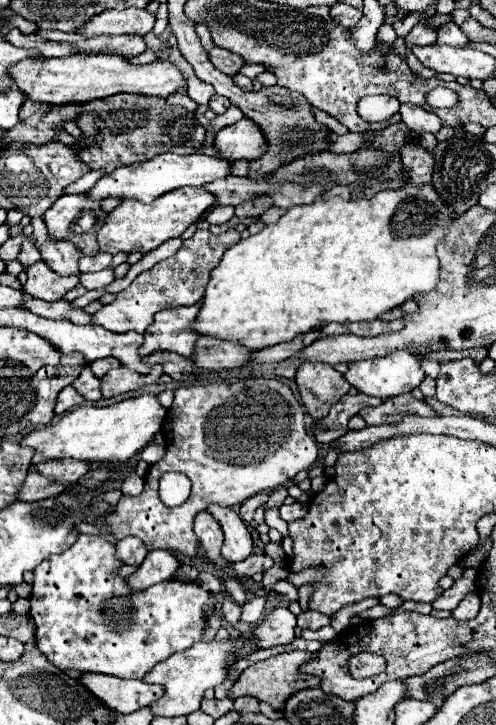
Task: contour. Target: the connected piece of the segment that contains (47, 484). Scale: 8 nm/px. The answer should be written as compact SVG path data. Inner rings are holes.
M31 470L27 474L27 480L19 492L19 500L23 502L39 502L45 498L55 498L57 494L65 492L67 488L63 484L57 484L55 480Z

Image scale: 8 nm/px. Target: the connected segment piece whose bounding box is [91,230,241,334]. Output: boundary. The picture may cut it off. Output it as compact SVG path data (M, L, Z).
M197 230L193 238L185 240L179 252L159 264L155 264L151 270L137 276L129 288L119 292L111 304L105 304L101 310L97 310L91 316L93 326L101 326L109 332L145 332L145 328L153 322L153 316L163 308L177 308L177 306L193 306L203 298L205 284L209 282L211 270L219 264L223 252L233 246L241 234L237 230L229 230L225 234L211 234L209 230Z

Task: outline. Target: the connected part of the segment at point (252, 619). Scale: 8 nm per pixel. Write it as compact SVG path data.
M257 596L255 600L243 604L243 614L241 614L241 622L247 622L247 624L257 624L261 620L261 614L263 614L263 606L265 606L265 598Z

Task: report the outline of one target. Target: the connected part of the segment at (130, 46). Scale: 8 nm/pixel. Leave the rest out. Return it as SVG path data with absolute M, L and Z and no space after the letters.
M39 30L39 36L55 42L71 42L75 44L81 52L105 52L105 50L115 50L121 52L123 56L137 56L145 50L145 42L141 36L135 34L123 34L123 36L97 36L97 38L85 38L77 34L65 34L65 32L45 32Z

